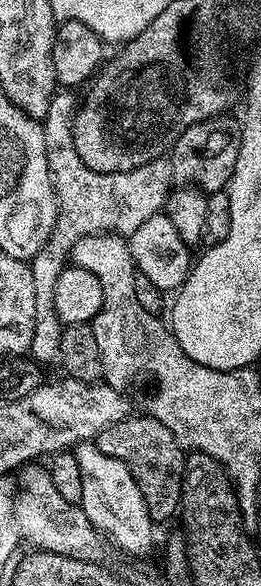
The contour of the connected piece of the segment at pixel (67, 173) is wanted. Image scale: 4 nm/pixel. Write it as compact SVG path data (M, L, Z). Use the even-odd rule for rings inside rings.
M67 88L56 92L49 104L49 112L41 119L51 187L59 199L59 215L45 248L41 248L41 252L29 260L33 272L33 301L37 303L30 353L34 361L40 364L54 363L61 348L64 324L53 308L53 288L57 288L57 276L61 276L68 266L71 249L77 240L87 234L100 232L114 232L120 236L137 232L137 228L141 228L149 216L164 209L172 185L170 165L163 160L150 162L129 172L93 172L93 168L89 168L85 160L77 156L77 148L73 144L71 129L75 123L77 98L71 94L74 93Z

